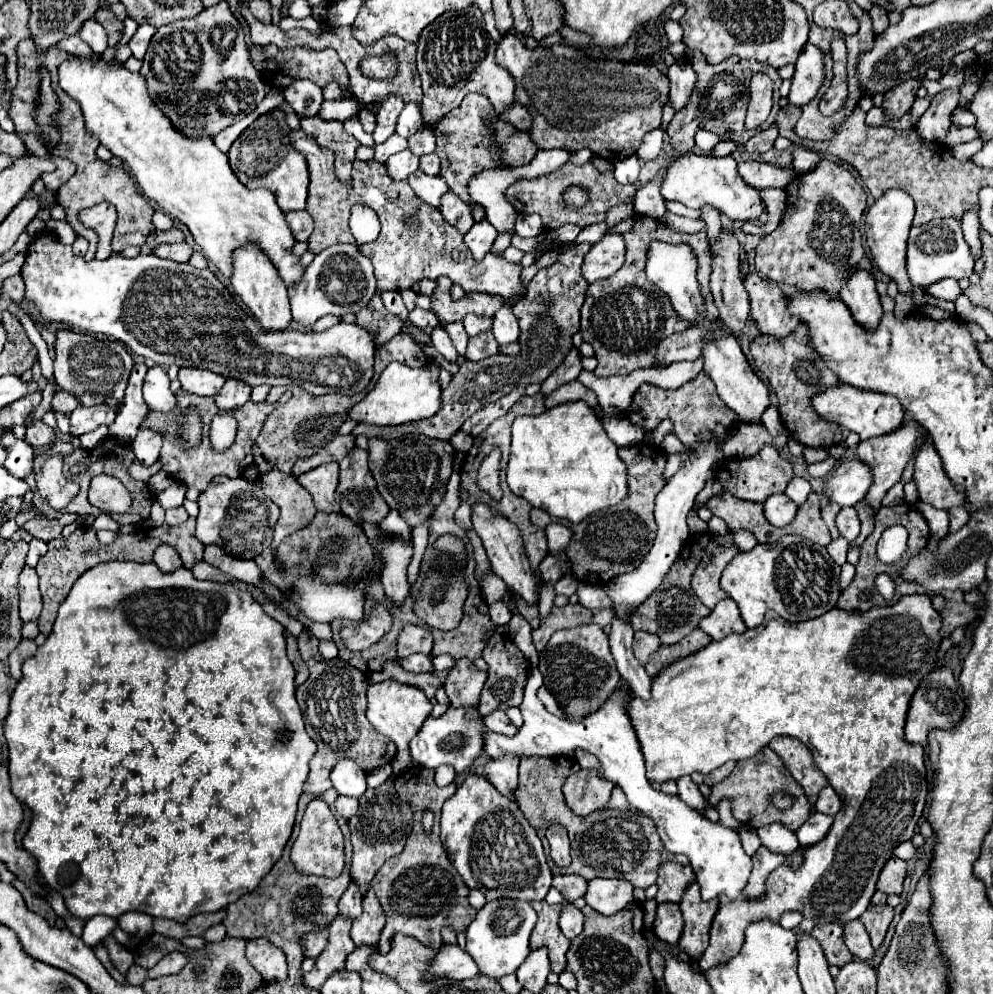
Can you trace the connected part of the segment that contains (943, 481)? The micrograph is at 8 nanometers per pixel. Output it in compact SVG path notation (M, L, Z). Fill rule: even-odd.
M927 438L927 442L919 448L919 454L915 458L913 482L917 484L921 502L927 502L935 508L949 510L953 506L965 504L965 492L953 486L953 482L945 474L941 456L937 454L931 438Z

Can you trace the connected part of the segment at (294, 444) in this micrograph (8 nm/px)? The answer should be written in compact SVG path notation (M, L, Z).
M291 388L291 392L293 392L293 398L269 414L269 418L263 424L261 436L257 438L257 442L253 446L255 466L259 466L261 474L269 472L269 470L263 470L263 458L267 460L267 464L277 466L279 470L291 472L295 458L311 456L323 444L331 442L331 438L337 436L339 426L345 422L347 410L367 394L367 390L365 390L355 396L343 396L343 394L313 396L313 394L305 392L303 388Z

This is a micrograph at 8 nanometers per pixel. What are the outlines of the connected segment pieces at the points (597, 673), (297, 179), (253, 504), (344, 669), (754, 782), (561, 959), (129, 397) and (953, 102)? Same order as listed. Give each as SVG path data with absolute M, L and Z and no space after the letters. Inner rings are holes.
M597 624L555 632L545 650L539 654L539 670L549 692L557 698L557 702L561 702L569 722L579 722L599 710L621 680L609 650L609 638Z
M283 108L257 116L257 120L241 132L241 136L233 142L229 150L229 162L235 176L247 188L267 188L275 194L277 204L283 212L305 210L307 204L307 186L309 186L309 170L305 156L293 150L289 142L291 128L285 122Z
M217 476L211 480L205 492L199 494L199 516L195 536L199 542L217 544L225 554L241 560L251 560L271 546L273 528L279 518L279 506L273 504L257 482L245 478Z
M305 630L299 636L299 650L311 674L307 682L297 688L297 702L303 712L305 730L317 742L317 752L309 762L311 772L305 780L303 792L309 792L313 796L319 796L331 788L329 770L333 770L333 766L339 760L353 758L365 772L371 772L383 764L389 764L397 752L395 744L389 738L381 736L373 726L369 726L369 720L365 716L367 712L365 674L353 668L349 662L343 662L341 658L325 660L319 654L317 646L319 640L311 632Z
M765 746L753 758L737 762L735 772L729 774L729 778L721 780L717 786L711 788L709 802L715 806L723 796L727 796L727 798L733 800L733 816L741 824L751 826L751 828L761 828L761 826L767 826L767 824L773 824L773 822L783 822L789 830L795 832L805 822L805 818L809 818L809 814L811 814L811 804L805 798L805 792L801 790L801 786L797 784L797 780L789 774L789 770L785 768L783 760L769 746ZM777 790L785 790L785 792L793 794L795 796L795 804L791 808L787 808L787 810L771 808L769 796L775 794Z
M541 900L541 902L531 902L531 906L535 908L535 912L539 916L539 920L533 928L533 934L531 934L531 950L547 946L551 970L561 974L565 970L565 952L571 944L559 930L561 904L547 904L545 900Z
M139 362L133 366L129 386L125 390L125 406L117 414L115 422L109 426L109 436L121 440L121 442L133 442L133 438L139 432L139 426L149 414L149 406L145 406L141 386L147 374L145 362Z
M961 86L947 88L931 100L931 106L919 118L917 128L915 128L921 138L925 138L929 142L943 142L945 140L945 134L949 132L949 126L951 126L949 116L959 104L959 92L961 92Z

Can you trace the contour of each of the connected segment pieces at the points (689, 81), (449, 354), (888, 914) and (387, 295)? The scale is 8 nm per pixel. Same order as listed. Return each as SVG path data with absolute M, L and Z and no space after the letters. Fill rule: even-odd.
M681 58L681 60L677 60L675 64L669 66L667 78L671 80L669 104L673 106L673 110L675 110L675 114L677 114L677 112L681 112L681 108L685 108L685 104L689 102L697 76L695 76L691 64L689 64L685 58Z
M435 328L435 332L431 334L431 344L435 346L435 350L437 350L439 354L445 356L447 362L451 362L451 364L457 362L457 356L459 356L459 354L457 354L451 338L447 336L447 332L445 332L443 328Z
M869 904L869 910L865 910L865 914L861 914L859 922L867 928L867 932L871 936L871 944L875 948L881 946L891 920L893 920L893 908L889 904Z
M398 291L382 292L381 297L385 307L389 312L401 318L403 322L411 322L408 318L409 312L404 305L401 295Z

